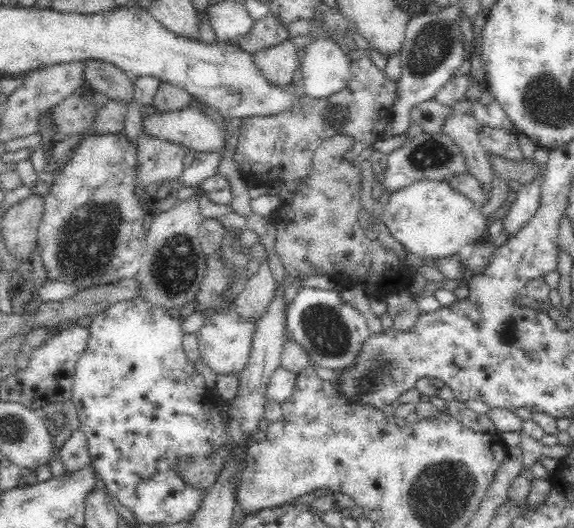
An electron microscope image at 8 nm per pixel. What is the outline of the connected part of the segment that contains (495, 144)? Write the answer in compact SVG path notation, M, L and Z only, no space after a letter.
M479 129L479 140L483 147L489 152L512 160L521 162L524 160L522 150L518 146L517 132L504 129Z

